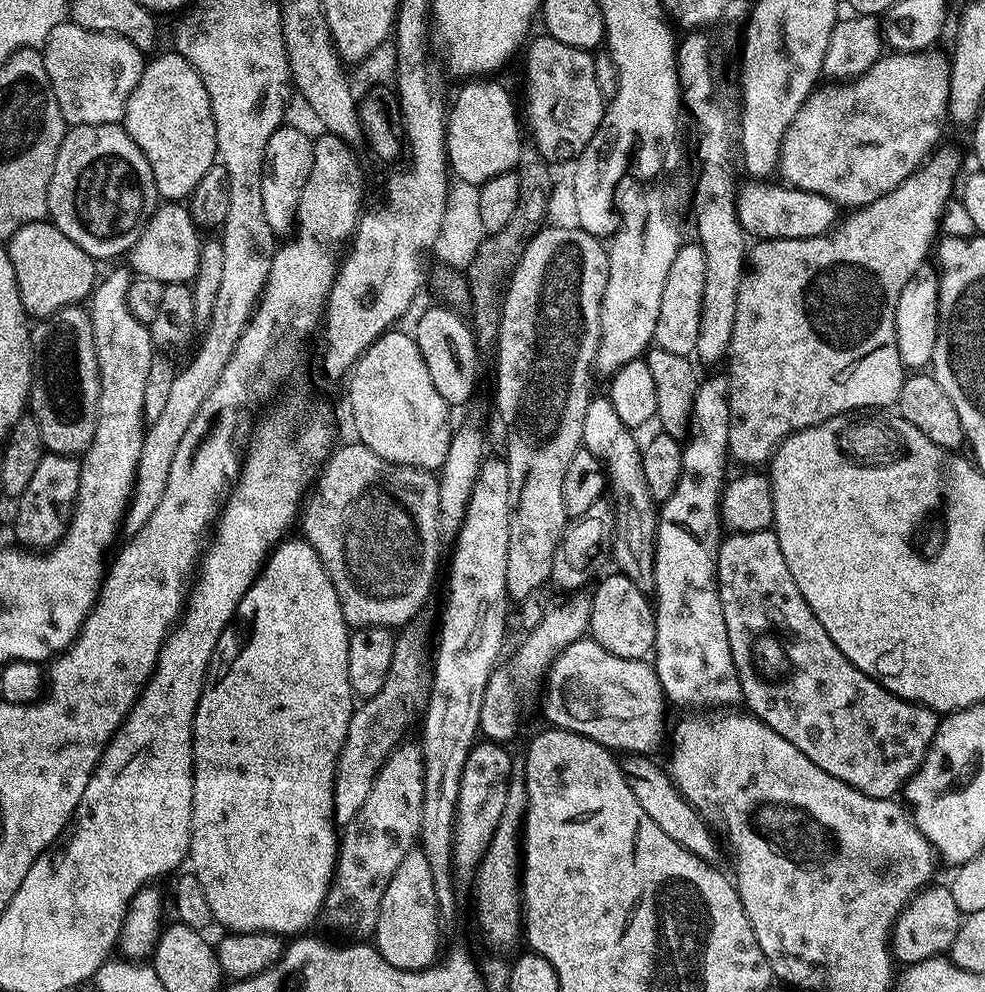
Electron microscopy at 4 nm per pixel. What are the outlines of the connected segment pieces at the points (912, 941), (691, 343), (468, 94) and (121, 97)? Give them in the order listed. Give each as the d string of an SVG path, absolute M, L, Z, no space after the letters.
M925 887L911 897L906 907L901 910L896 925L892 927L890 952L899 963L901 960L901 965L907 966L943 957L951 949L960 929L962 913L958 910L958 902L954 902L951 887L932 887Z
M681 243L670 274L666 274L666 286L662 286L662 306L658 310L655 347L670 350L670 354L691 357L698 342L698 318L702 310L702 286L706 282L706 254L699 243Z
M472 78L467 81L468 84L464 89L461 90L460 93L456 96L456 101L451 101L450 107L448 109L448 129L446 130L446 138L444 139L444 145L446 146L446 150L448 151L448 166L453 177L456 176L460 180L465 180L468 184L473 184L473 186L479 186L485 184L490 178L494 178L498 174L502 174L503 172L513 171L516 167L516 163L518 162L518 154L520 153L520 149L522 147L522 141L520 141L520 128L522 132L522 124L518 119L518 108L512 105L512 96L507 92L506 89L503 88L502 85L496 81L496 78Z
M65 22L50 30L42 55L65 125L102 126L123 121L126 102L134 86L138 86L146 63L145 53L138 51L125 36L86 30Z

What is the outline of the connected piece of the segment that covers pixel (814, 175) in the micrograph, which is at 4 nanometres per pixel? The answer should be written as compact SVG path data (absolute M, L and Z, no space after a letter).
M923 50L920 52L892 52L891 54L881 55L880 59L874 62L874 66L870 66L868 70L863 72L861 76L856 77L851 82L836 82L832 88L817 87L805 101L802 107L794 114L794 120L790 122L790 126L786 130L786 134L782 138L782 146L780 147L780 166L778 176L785 185L793 188L801 188L807 192L814 194L822 194L826 198L830 198L837 206L843 206L845 209L855 210L863 208L864 205L874 202L878 198L882 198L890 190L894 190L907 176L911 176L923 165L926 157L941 143L940 131L943 130L944 124L948 120L948 91L950 90L950 82L948 81L948 70L950 64L947 59L944 60L936 53L936 50Z

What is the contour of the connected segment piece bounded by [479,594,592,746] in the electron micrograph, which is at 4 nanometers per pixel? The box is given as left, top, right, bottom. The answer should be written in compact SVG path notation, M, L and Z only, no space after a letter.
M575 595L573 597L575 598L574 600L560 605L558 608L556 606L549 607L546 618L542 618L542 622L538 626L534 626L534 630L530 630L523 637L525 640L521 642L520 649L508 661L505 659L490 674L490 678L486 682L486 694L482 694L482 710L480 711L479 735L485 741L495 742L504 746L509 743L507 740L515 738L516 731L520 728L520 703L523 700L530 699L535 692L537 695L541 691L548 674L548 668L559 652L566 650L566 646L570 646L576 640L585 639L588 632L588 623L590 622L590 606L592 602L591 599L580 596L582 595Z

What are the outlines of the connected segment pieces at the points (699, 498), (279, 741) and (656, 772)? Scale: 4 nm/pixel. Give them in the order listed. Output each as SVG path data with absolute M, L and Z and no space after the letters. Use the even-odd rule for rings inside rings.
M727 375L708 376L696 385L692 399L692 417L688 435L683 441L682 470L674 486L674 494L659 505L653 550L652 588L656 613L656 647L654 667L665 697L676 704L693 704L696 710L720 710L741 703L740 679L730 654L730 638L726 634L726 618L720 605L720 587L716 585L716 551L722 539L720 498L726 483L724 460L728 456Z
M285 538L276 545L274 551L264 561L263 569L254 583L246 590L246 594L240 599L238 609L238 620L244 623L244 641L241 642L238 637L232 633L232 630L226 630L220 635L220 641L216 643L216 653L212 655L212 663L208 666L208 678L204 685L204 692L200 695L200 701L194 714L192 723L192 781L194 782L194 802L192 803L192 837L188 847L187 863L192 864L190 868L191 875L198 878L198 883L202 885L202 890L206 893L206 902L210 905L210 914L217 925L221 924L224 930L228 932L273 932L275 936L281 938L292 938L297 934L304 934L309 931L308 928L313 923L317 923L320 910L324 906L324 900L328 896L328 888L332 885L332 877L336 874L336 857L338 855L338 828L334 823L334 813L332 811L332 791L334 790L334 781L336 780L336 764L340 761L340 751L346 742L346 730L350 730L350 718L354 711L354 697L350 678L348 677L348 638L350 629L348 623L344 621L342 606L338 602L338 594L322 566L316 551L308 545L307 540L303 538Z
M628 754L623 757L622 767L624 775L628 777L630 790L634 790L634 798L638 798L638 806L650 814L650 818L664 831L678 846L690 850L698 858L709 862L716 862L720 852L716 849L716 842L712 838L714 832L696 811L693 810L680 792L671 777L663 767L658 768L652 758L644 754Z

